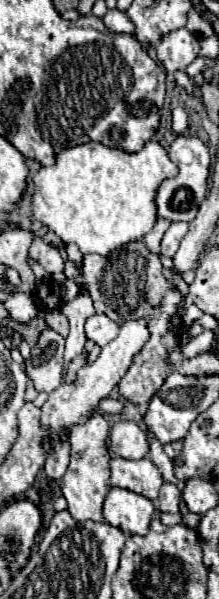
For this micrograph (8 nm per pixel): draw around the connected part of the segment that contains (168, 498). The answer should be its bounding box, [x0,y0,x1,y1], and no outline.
[159,482,181,514]

